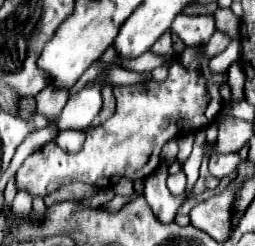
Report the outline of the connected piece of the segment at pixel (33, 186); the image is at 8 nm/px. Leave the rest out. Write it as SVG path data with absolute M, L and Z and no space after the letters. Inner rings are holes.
M186 46L174 58L170 72L168 72L168 78L164 82L148 80L148 82L134 84L134 86L112 86L114 96L116 96L116 112L112 114L112 118L108 122L88 130L88 136L86 136L82 150L78 150L74 154L60 150L54 142L48 142L36 154L28 156L16 174L18 188L26 188L32 196L36 196L36 194L46 196L48 192L54 192L60 186L70 184L70 182L86 182L86 184L92 184L98 188L112 188L124 176L132 178L132 180L148 178L160 164L160 152L162 152L164 144L180 136L180 122L182 120L184 120L184 132L186 132L186 124L188 124L188 132L196 128L196 118L200 120L200 130L202 130L208 124L212 124L212 120L222 110L220 86L226 84L226 72L220 72L220 74L210 72L208 62L210 62L210 58L206 54L202 54L200 48Z

